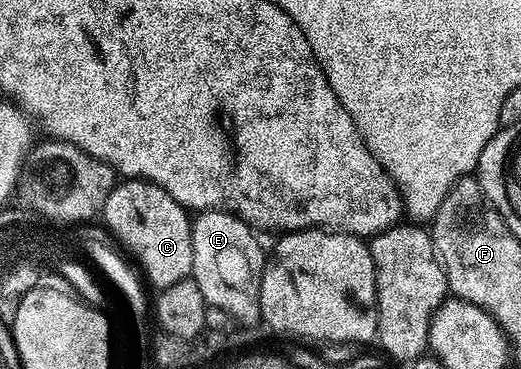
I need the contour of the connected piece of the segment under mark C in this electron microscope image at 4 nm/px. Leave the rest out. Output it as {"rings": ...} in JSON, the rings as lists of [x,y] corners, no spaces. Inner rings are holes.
{"rings":[[[125,179],[114,186],[103,212],[104,226],[141,262],[144,278],[164,289],[190,278],[193,273],[191,215],[171,193],[143,179]],[[145,270],[145,273],[144,271]]]}

